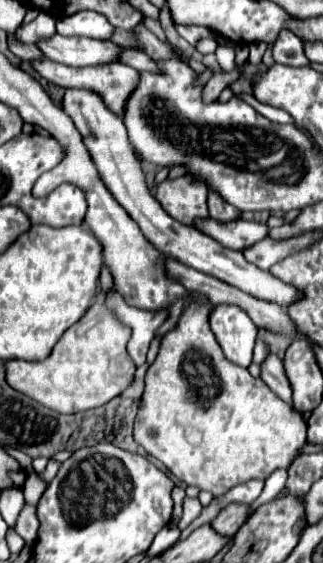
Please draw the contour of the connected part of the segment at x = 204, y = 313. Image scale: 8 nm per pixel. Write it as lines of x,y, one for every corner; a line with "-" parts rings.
188,298
188,306
180,316
178,326
162,338
156,362
146,372
134,438
182,482
200,486
214,496
222,496
236,484
266,480
276,468
288,468
298,456
298,448
306,444
306,422
298,412
290,410
290,406
282,402
262,378
252,378
246,368
226,360
208,326
212,308
212,304
198,304

